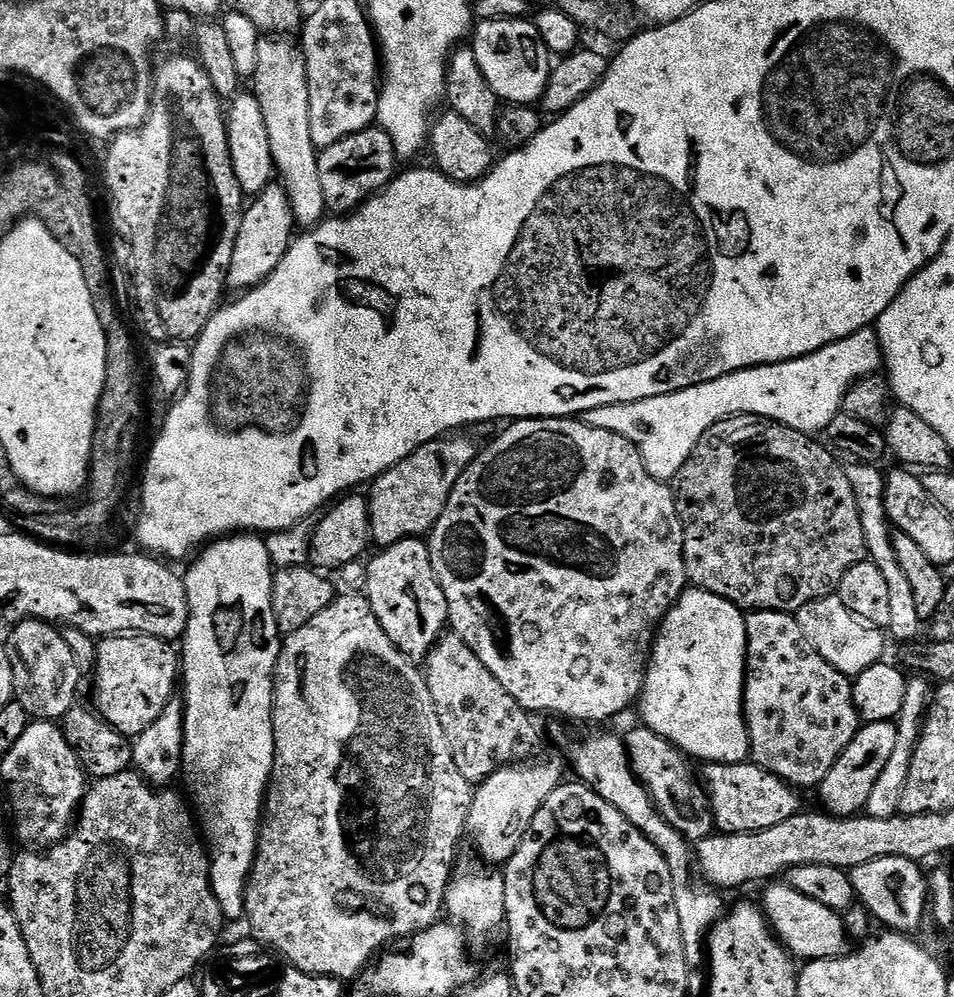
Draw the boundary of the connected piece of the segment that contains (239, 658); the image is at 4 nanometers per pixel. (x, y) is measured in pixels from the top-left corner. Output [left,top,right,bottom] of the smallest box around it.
[182,534,282,921]

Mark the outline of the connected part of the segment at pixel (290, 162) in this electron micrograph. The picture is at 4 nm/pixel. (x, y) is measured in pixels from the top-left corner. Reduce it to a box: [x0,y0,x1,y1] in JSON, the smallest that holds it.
[254,38,326,230]

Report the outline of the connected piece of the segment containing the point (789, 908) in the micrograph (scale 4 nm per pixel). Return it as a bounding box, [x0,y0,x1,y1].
[762,882,850,961]

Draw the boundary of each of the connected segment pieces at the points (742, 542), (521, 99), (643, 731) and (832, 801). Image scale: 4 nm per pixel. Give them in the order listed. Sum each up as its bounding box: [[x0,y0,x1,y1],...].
[[670,416,868,614],[470,19,554,105],[623,726,714,842],[818,722,898,816]]

